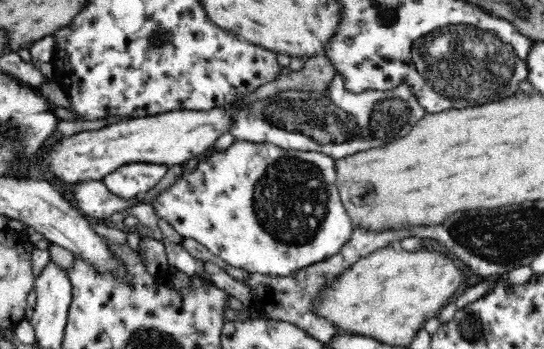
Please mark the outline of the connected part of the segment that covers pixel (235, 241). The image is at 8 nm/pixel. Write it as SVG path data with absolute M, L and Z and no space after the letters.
M234 142L230 148L216 152L210 160L198 164L194 170L188 170L174 186L170 186L168 190L164 190L162 194L158 194L154 200L150 200L150 206L156 214L158 220L170 224L184 240L186 238L194 238L196 242L200 242L202 246L206 246L212 254L220 256L224 262L246 270L248 274L264 274L264 276L292 276L292 272L298 272L300 268L308 268L312 264L324 262L330 256L338 254L342 250L342 246L346 246L346 242L350 240L352 226L350 220L342 208L342 202L338 200L340 196L336 194L336 176L334 176L334 160L330 160L330 156L324 156L322 152L300 152L300 150L284 150L276 144L264 142L264 144L252 144L252 142Z

